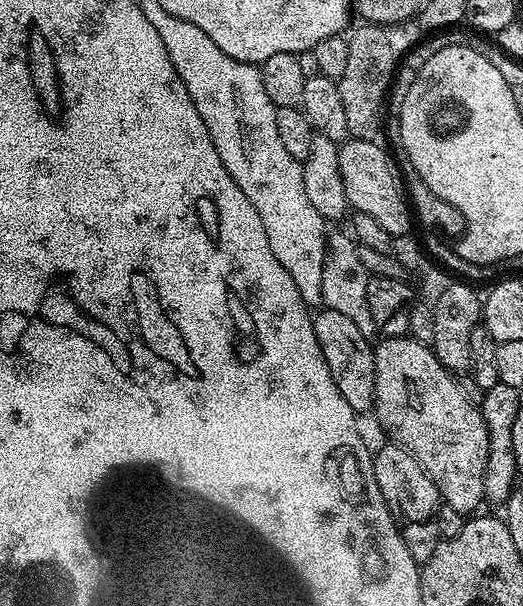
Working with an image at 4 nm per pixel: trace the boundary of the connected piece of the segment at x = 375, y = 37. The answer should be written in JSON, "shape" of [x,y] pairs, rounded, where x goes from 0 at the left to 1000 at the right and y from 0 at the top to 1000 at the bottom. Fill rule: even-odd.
{"shape":[[[690,40],[677,56],[669,54],[663,112],[644,139],[648,158],[656,158],[656,180],[663,190],[669,223],[709,238],[730,238],[738,233],[732,183],[740,175],[740,157],[751,140],[755,111],[763,102],[763,89],[751,84],[751,63],[744,56],[750,54],[738,45],[719,40]]]}

